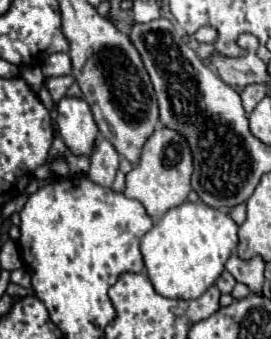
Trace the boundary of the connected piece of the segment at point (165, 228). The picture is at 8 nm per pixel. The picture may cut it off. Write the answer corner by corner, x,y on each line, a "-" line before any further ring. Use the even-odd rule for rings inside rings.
183,203
175,209
169,209
155,225
151,231
147,231
141,239
141,253
143,253
143,261
145,261
145,269
147,275
155,287
155,291
163,297
169,299
195,299
199,295
203,295
223,273
227,259
233,255
233,249
237,249
239,245
239,237
237,237
237,223
231,219
231,215
219,211
219,209
211,209
205,203

